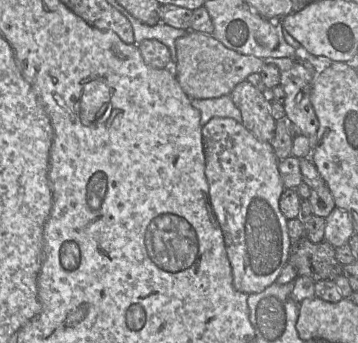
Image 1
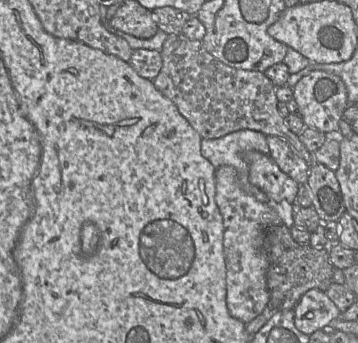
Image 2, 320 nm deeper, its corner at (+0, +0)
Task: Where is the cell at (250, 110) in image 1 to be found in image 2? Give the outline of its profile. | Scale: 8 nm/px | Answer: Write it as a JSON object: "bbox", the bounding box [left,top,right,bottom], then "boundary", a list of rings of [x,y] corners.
{"bbox":[266,135,311,185],"boundary":[[[266,135],[266,140],[270,150],[269,156],[277,163],[280,170],[299,185],[306,184],[311,166],[308,166],[283,139]]]}

